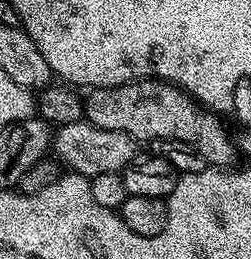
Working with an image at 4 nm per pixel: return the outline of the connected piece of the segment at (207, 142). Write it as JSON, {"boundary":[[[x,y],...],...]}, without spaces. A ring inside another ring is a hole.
{"boundary":[[[131,80],[129,84],[119,84],[109,88],[93,88],[83,97],[84,119],[88,123],[98,126],[102,130],[118,130],[122,134],[131,136],[137,142],[151,142],[154,140],[177,140],[186,142],[194,150],[206,158],[210,166],[224,166],[229,162],[228,155],[234,152],[234,140],[224,129],[225,121],[215,112],[209,112],[207,108],[201,106],[193,97],[189,96],[182,88],[175,84],[169,84],[166,80]]]}

